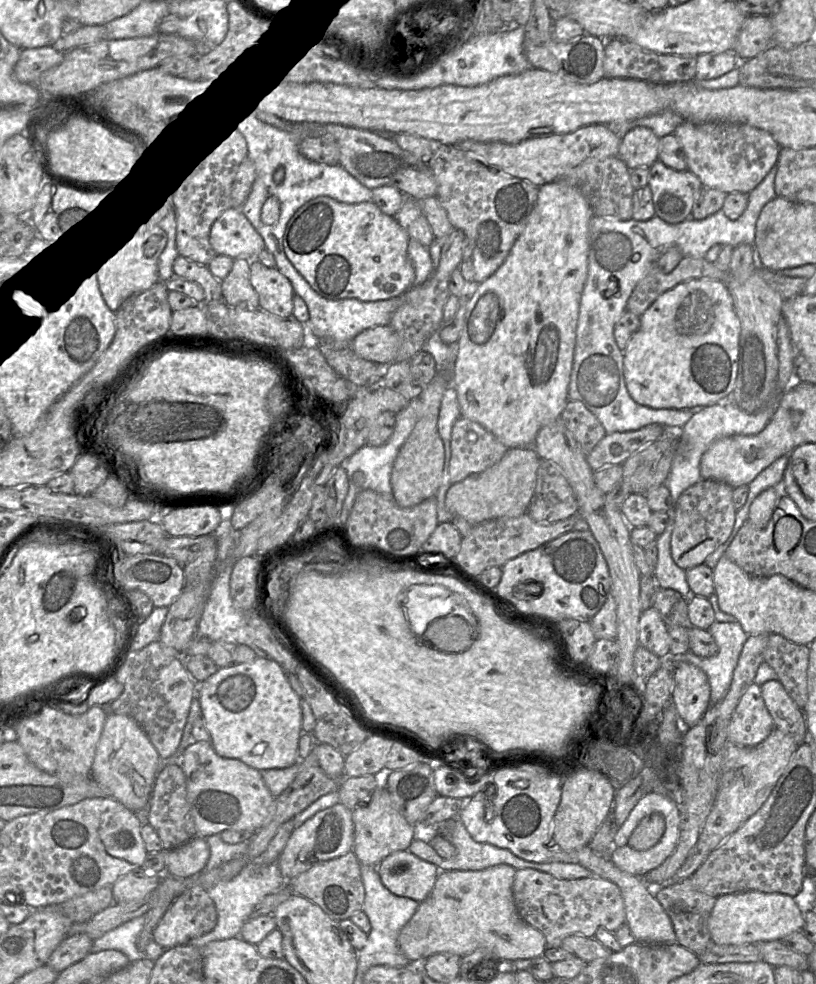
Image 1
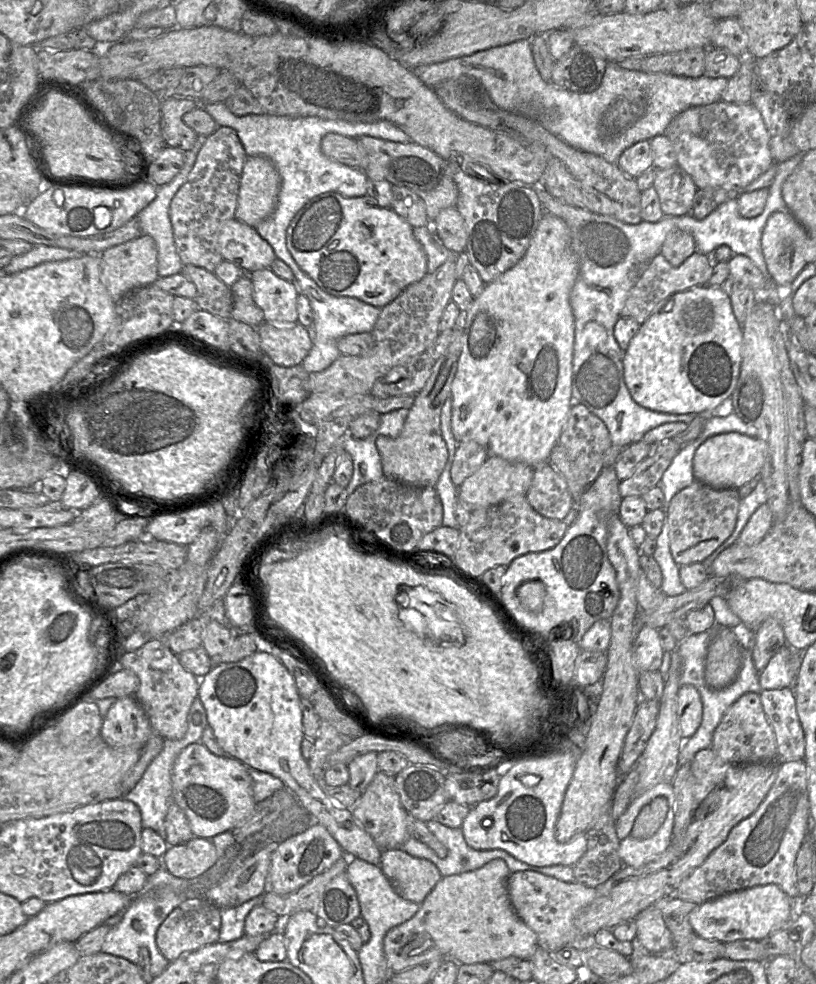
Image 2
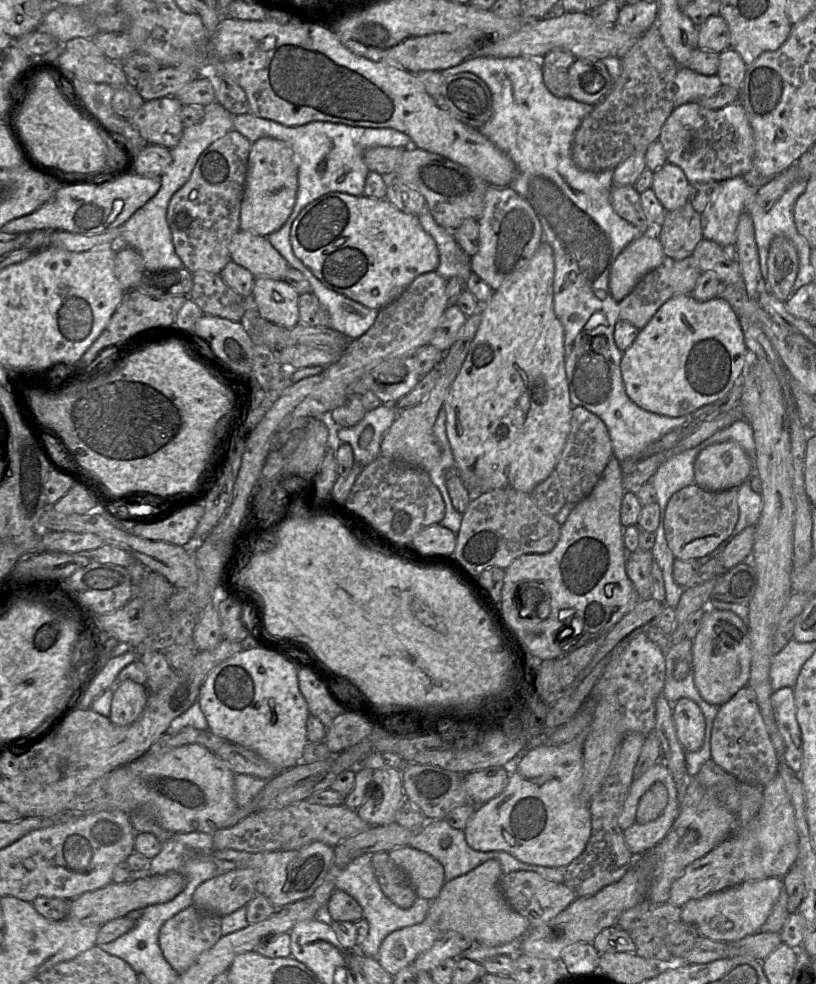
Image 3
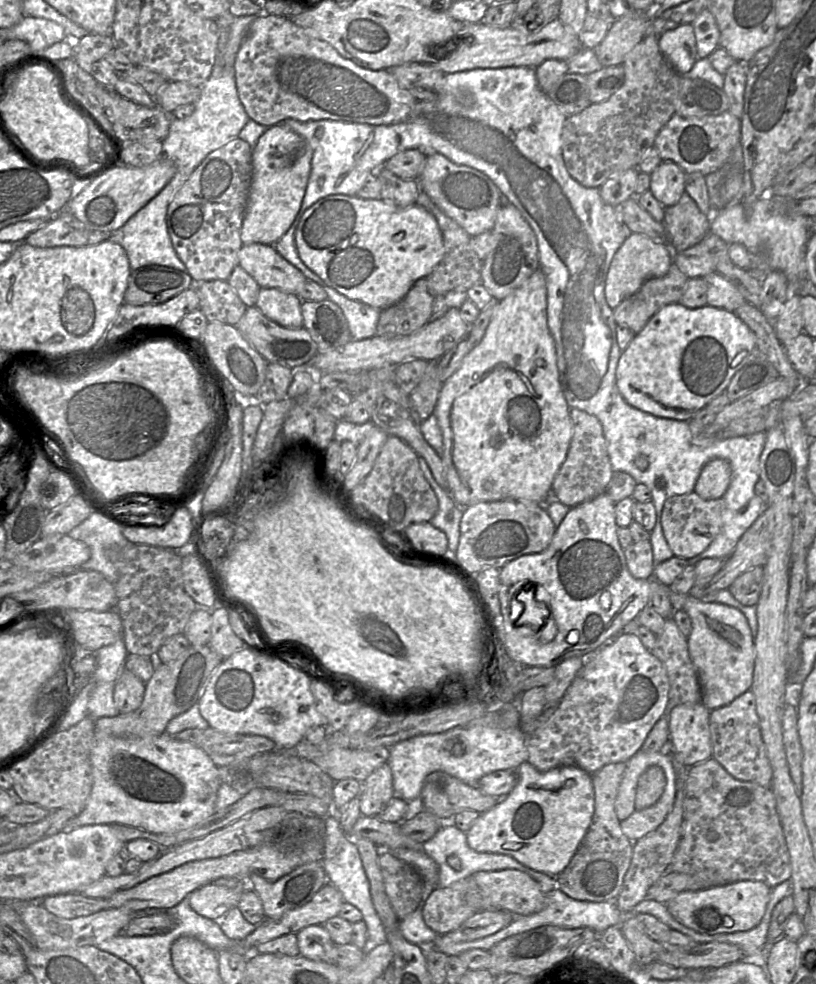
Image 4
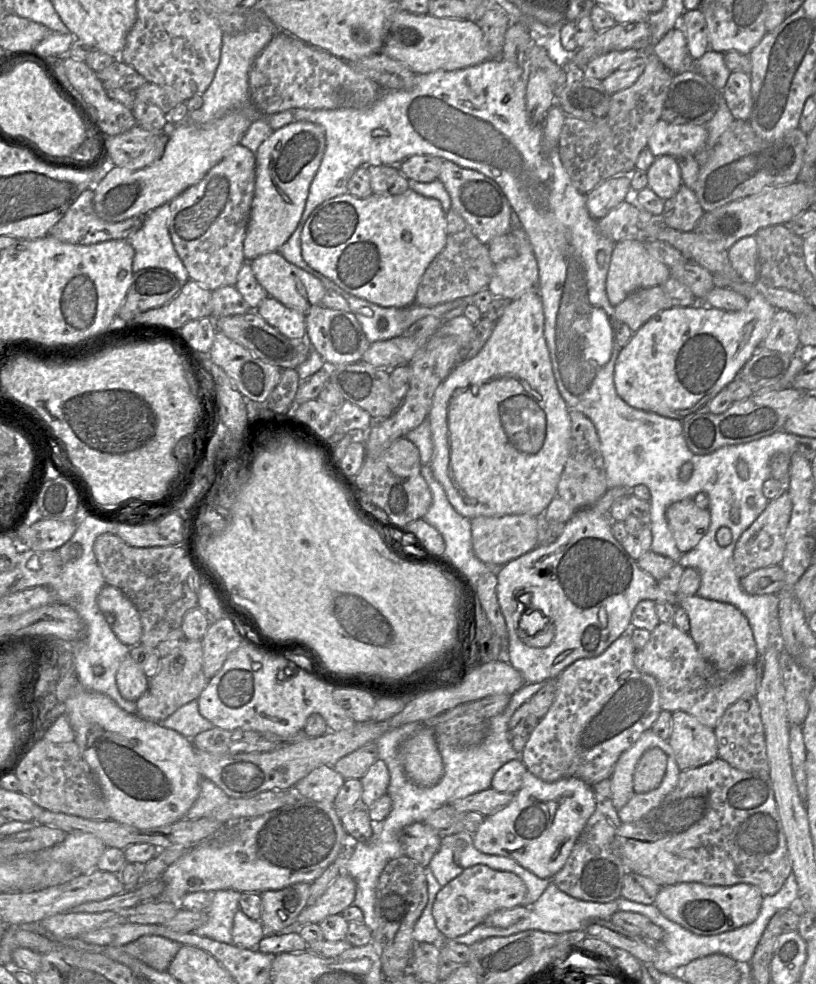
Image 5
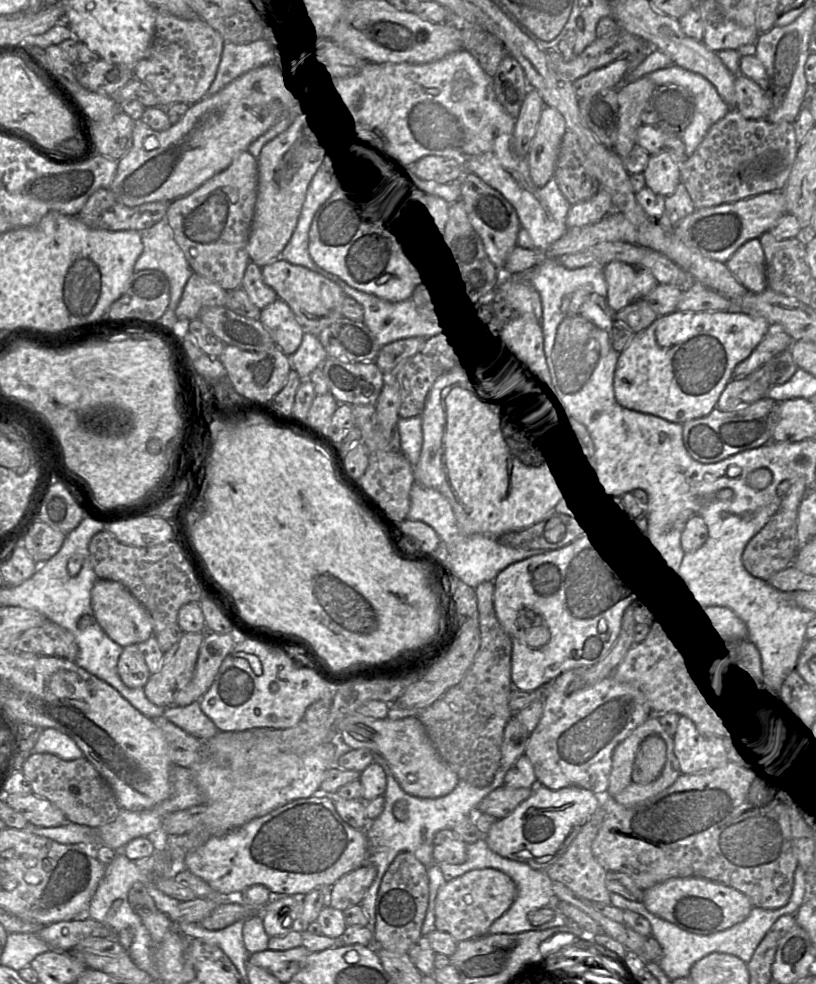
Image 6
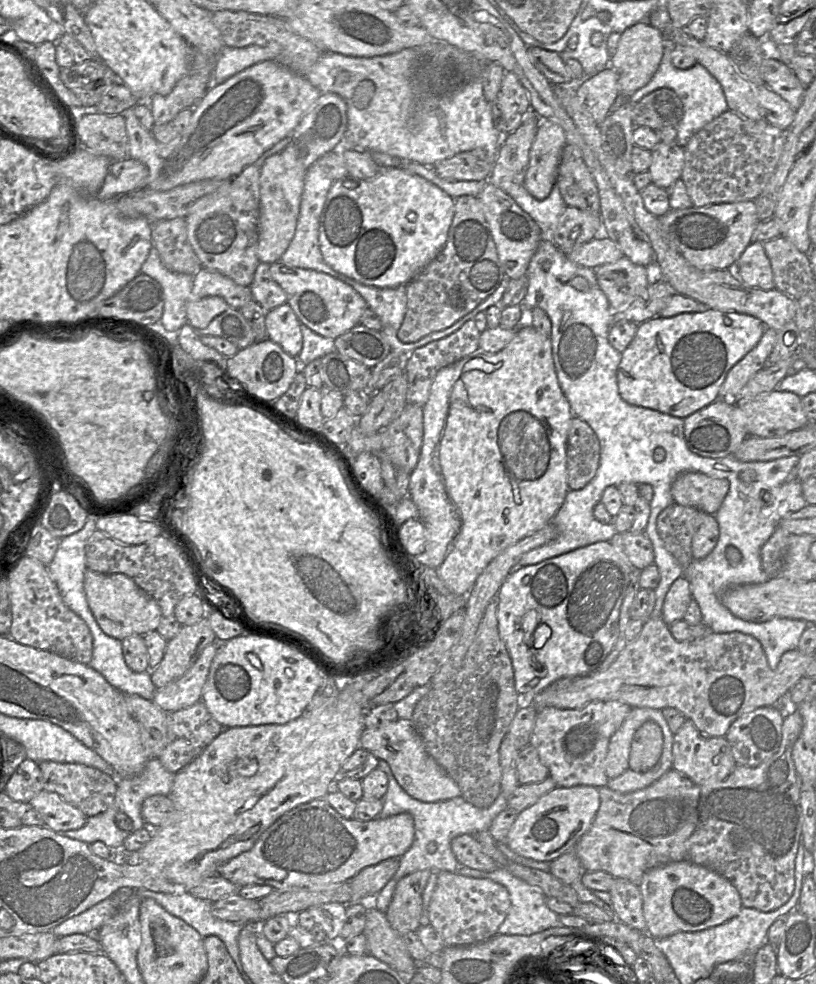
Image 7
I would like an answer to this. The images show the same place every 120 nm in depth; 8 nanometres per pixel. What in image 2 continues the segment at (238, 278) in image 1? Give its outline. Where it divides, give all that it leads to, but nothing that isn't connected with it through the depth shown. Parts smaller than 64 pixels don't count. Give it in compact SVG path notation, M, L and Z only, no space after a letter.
M243 273L230 288L233 296L231 318L249 324L252 327L258 327L264 323L264 312L254 300L250 275Z

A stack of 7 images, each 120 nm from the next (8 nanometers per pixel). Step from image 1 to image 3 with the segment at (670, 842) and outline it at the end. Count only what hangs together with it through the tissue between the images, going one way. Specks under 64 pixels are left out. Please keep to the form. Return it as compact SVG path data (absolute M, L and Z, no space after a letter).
M668 792L668 802L661 815L646 824L634 823L623 831L624 841L634 856L655 847L670 831L679 813L678 794Z

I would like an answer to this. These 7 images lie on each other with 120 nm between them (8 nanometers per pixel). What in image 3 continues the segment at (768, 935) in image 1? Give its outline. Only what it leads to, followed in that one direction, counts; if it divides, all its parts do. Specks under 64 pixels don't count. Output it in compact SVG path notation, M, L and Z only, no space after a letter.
M765 878L745 882L699 899L689 900L681 906L681 921L694 926L701 936L714 941L740 940L760 932L783 886L780 878Z

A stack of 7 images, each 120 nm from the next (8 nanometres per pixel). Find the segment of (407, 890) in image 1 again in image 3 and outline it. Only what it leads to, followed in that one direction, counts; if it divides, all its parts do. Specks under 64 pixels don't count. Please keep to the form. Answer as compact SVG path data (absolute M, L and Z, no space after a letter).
M404 846L388 852L392 862L409 877L417 897L432 902L440 893L444 881L444 868L429 854Z

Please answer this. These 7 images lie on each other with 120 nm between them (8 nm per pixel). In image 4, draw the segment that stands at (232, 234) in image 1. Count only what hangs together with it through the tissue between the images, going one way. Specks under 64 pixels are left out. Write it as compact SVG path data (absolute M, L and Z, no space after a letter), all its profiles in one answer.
M243 245L238 253L242 267L261 288L277 288L298 295L306 282L304 274L284 259L274 245Z

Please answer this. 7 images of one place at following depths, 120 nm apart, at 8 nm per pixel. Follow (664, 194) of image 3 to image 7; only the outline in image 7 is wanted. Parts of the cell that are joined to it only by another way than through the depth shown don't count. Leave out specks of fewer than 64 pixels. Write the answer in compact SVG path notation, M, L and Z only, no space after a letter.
M676 142L659 144L651 151L651 164L648 172L651 175L651 183L668 189L682 174L684 166L684 148Z

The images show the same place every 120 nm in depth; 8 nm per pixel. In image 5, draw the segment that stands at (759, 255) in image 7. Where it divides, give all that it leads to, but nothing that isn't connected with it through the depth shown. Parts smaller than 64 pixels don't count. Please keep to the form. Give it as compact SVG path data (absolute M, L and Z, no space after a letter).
M754 236L736 241L728 250L728 258L744 282L754 284L758 281L758 251Z

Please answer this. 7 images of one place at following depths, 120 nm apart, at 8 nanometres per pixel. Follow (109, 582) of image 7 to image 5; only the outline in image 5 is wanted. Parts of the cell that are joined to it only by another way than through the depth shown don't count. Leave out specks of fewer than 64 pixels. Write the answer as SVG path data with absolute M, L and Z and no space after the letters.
M106 584L97 596L97 604L123 644L134 647L140 643L142 625L139 612L120 589Z

